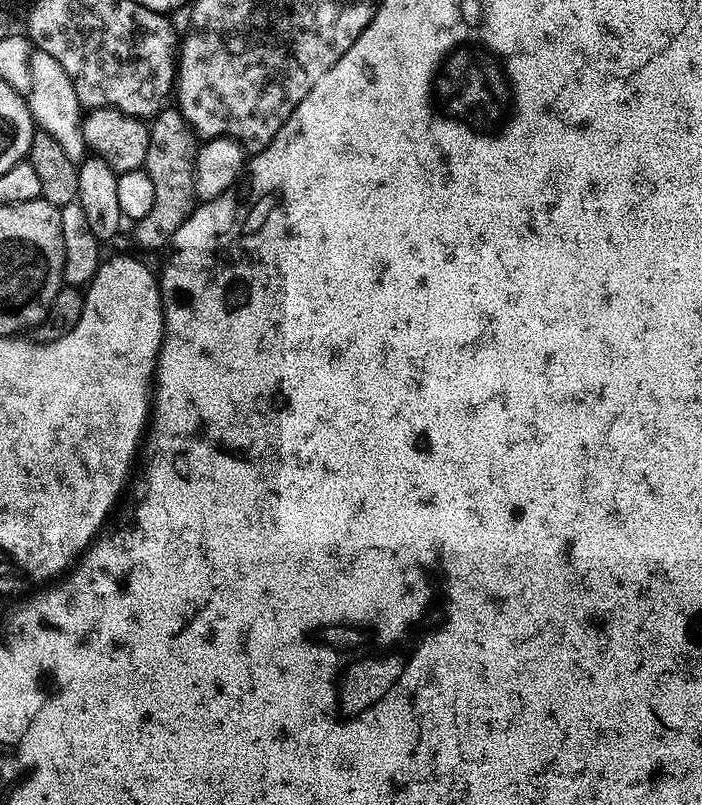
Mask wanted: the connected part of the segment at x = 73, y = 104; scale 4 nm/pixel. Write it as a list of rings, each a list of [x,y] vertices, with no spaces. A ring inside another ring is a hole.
[[[39,50],[33,51],[30,62],[30,82],[32,89],[26,94],[28,108],[32,111],[32,119],[39,131],[50,134],[62,146],[66,158],[79,165],[86,155],[86,145],[82,134],[82,109],[78,102],[78,94],[74,94],[74,82],[62,65],[50,58],[50,54]]]

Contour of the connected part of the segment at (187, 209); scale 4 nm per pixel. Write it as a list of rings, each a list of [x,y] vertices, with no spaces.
[[[171,107],[161,108],[148,124],[148,149],[143,169],[150,174],[150,182],[154,182],[154,207],[150,209],[150,214],[146,214],[146,218],[135,221],[134,224],[136,240],[144,248],[167,249],[178,226],[186,222],[186,218],[198,203],[194,190],[198,137],[184,115]]]

